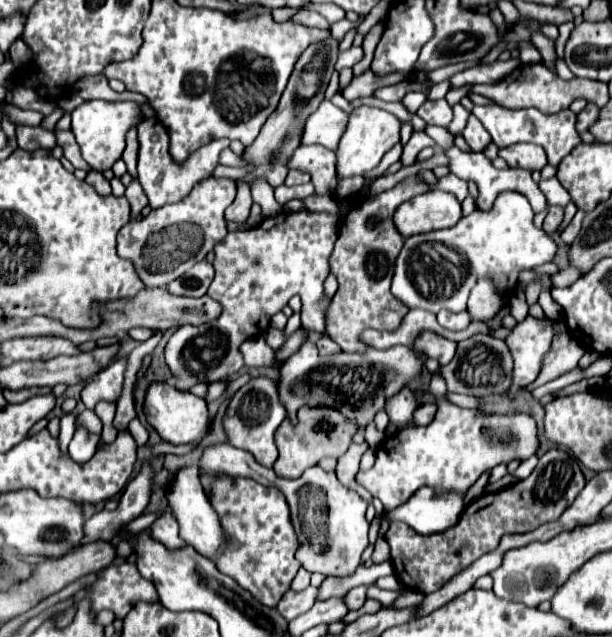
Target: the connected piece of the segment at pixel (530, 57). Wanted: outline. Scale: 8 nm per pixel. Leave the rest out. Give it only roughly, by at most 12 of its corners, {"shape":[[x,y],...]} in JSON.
{"shape":[[534,45],[522,49],[520,59],[524,65],[542,61]]}

